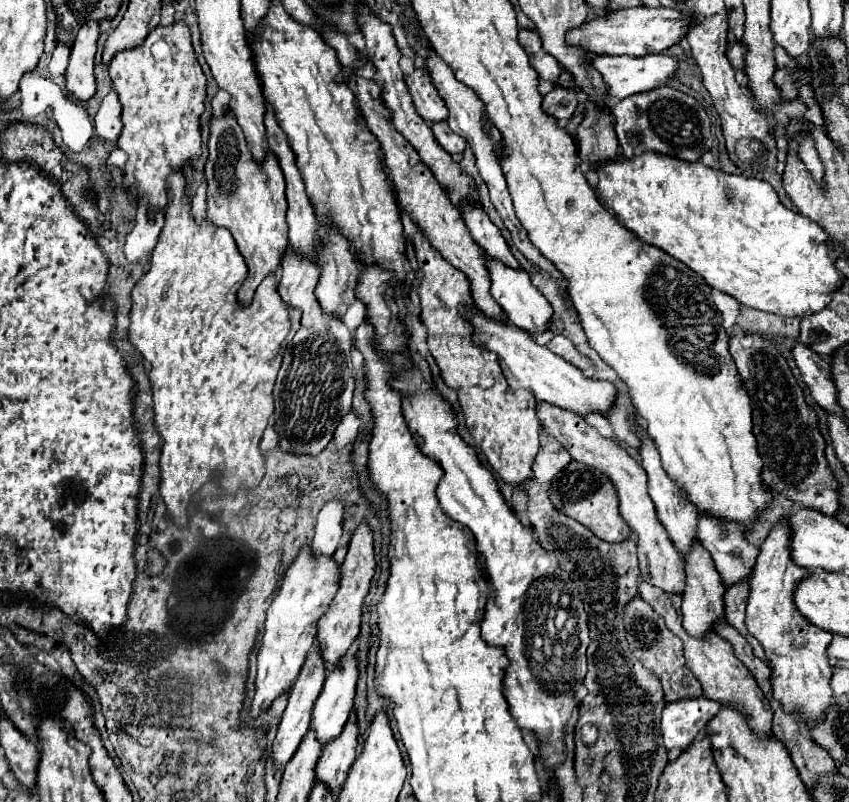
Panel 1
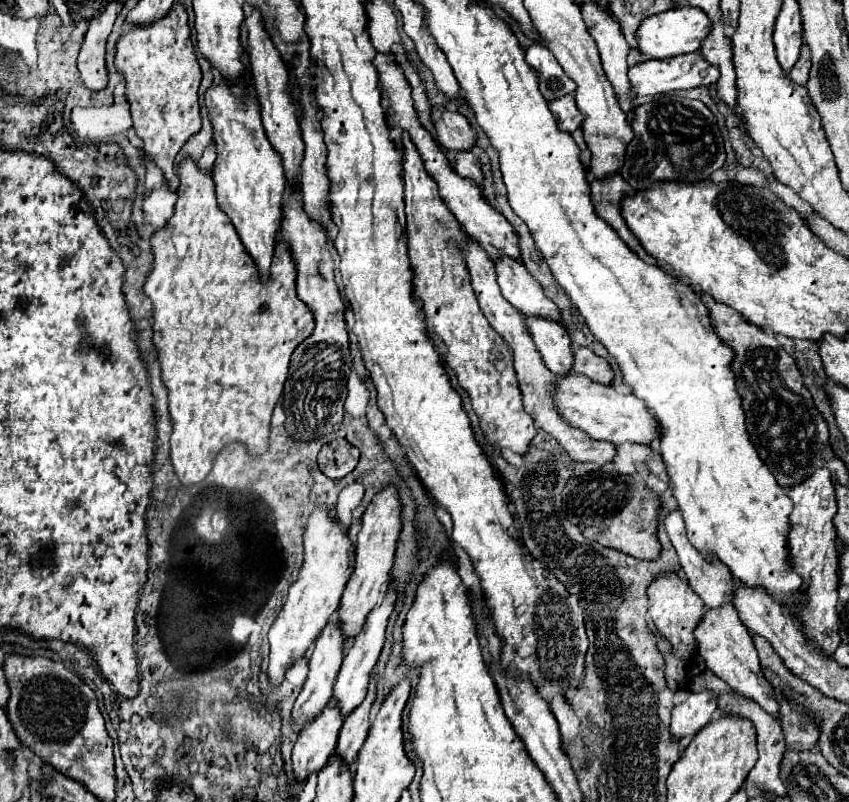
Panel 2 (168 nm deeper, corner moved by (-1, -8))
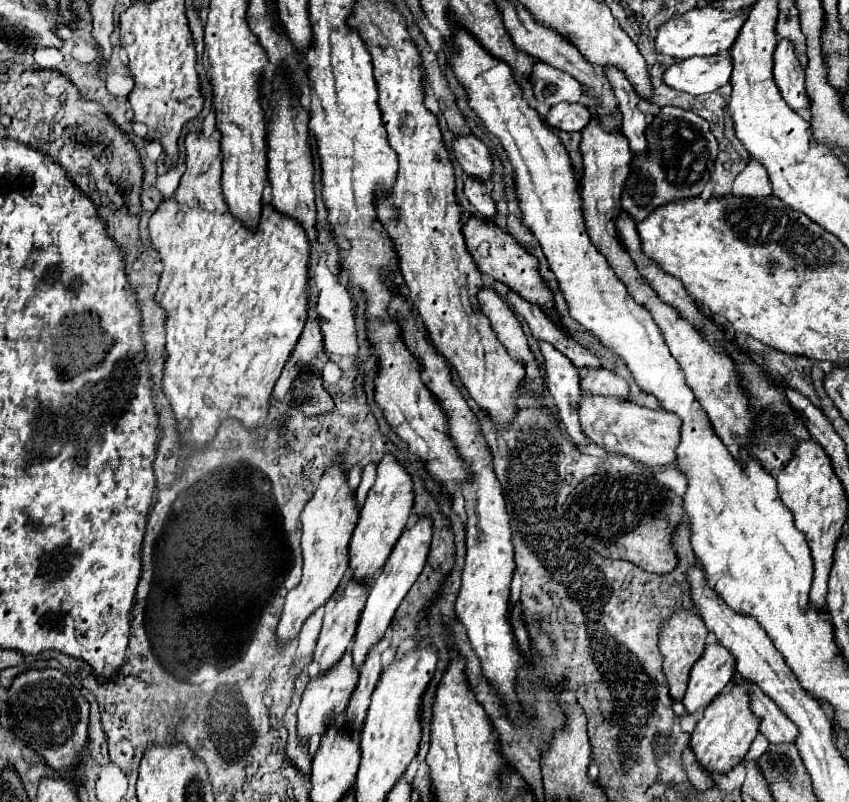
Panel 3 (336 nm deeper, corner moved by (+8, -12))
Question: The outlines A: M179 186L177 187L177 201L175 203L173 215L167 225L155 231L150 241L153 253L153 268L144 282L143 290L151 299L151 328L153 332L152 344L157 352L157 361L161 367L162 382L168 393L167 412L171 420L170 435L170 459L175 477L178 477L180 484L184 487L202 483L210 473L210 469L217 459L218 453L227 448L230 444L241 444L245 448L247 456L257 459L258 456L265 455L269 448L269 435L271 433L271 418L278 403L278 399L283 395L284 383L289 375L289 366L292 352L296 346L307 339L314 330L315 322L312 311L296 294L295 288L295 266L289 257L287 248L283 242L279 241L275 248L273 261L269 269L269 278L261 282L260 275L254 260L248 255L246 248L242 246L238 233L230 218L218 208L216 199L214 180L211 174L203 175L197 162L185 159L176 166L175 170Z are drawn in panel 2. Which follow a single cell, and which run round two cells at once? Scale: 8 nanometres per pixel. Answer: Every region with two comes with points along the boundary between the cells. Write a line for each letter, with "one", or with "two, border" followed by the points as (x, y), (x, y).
A: one

